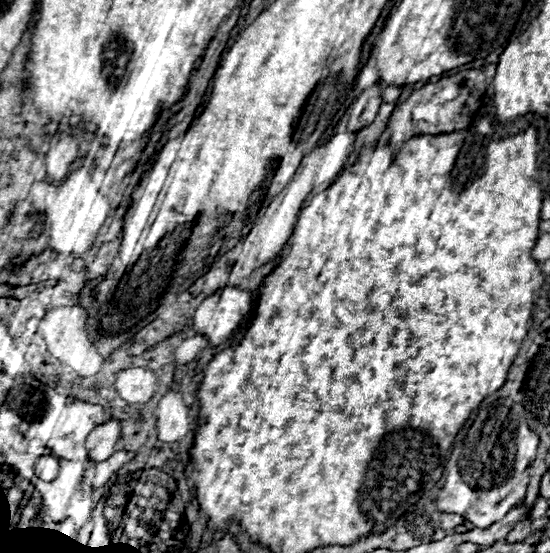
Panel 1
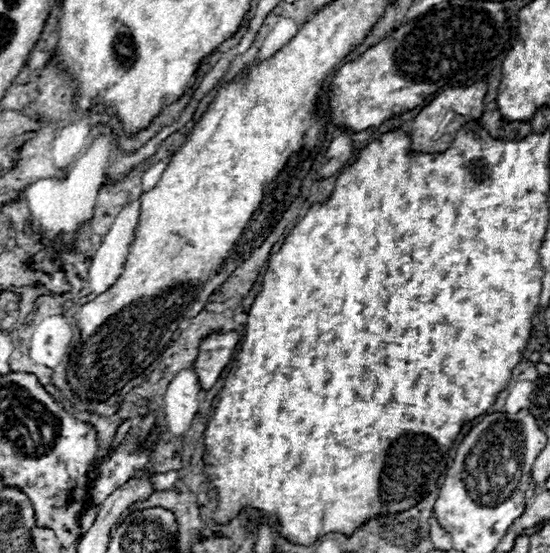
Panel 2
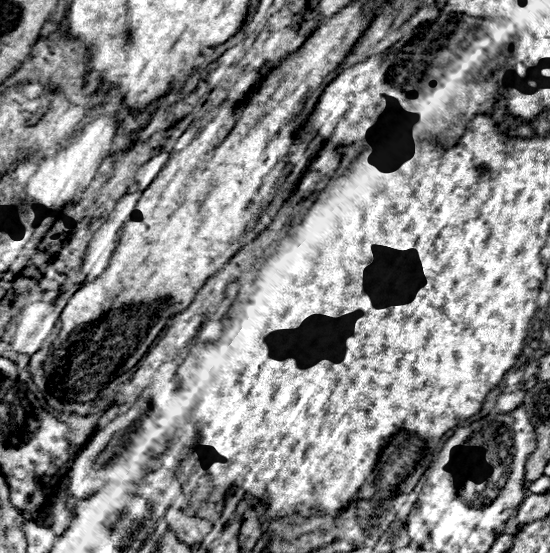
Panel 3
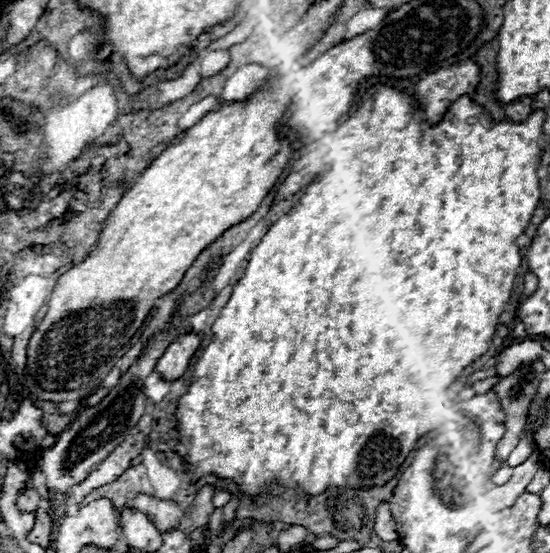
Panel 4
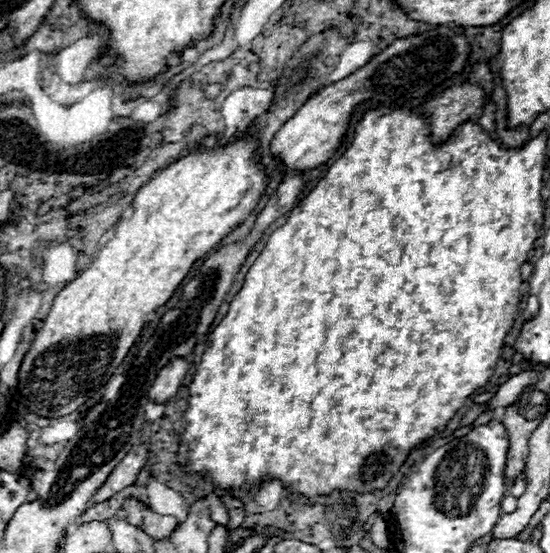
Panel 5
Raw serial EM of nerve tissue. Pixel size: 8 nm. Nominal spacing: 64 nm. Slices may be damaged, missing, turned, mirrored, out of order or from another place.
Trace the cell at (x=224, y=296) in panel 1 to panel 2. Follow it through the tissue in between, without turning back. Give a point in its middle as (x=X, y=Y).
(x=215, y=353)

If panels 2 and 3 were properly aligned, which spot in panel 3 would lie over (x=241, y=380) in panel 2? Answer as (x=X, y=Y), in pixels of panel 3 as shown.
(x=232, y=368)

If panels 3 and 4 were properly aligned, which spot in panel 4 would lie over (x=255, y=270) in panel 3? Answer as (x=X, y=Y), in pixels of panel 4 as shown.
(x=246, y=255)

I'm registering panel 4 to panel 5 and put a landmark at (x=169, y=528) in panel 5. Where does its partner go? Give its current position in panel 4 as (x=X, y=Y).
(x=169, y=510)

